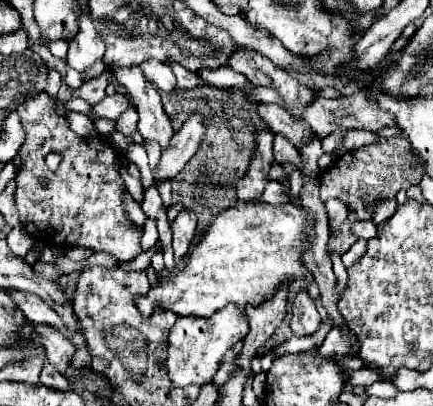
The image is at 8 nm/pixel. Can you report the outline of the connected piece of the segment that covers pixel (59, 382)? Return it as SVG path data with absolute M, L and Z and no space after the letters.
M48 362L42 366L40 384L54 388L54 390L68 390L68 380L60 374L60 370L54 370L54 366L50 366Z

